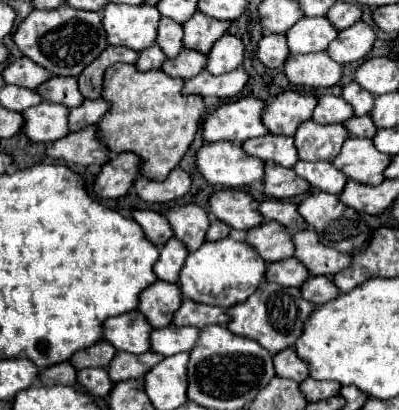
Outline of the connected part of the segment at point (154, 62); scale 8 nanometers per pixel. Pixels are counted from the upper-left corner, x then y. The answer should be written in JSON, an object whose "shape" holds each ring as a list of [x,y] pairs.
{"shape":[[[153,44],[153,46],[149,46],[149,48],[145,48],[145,50],[139,52],[139,58],[137,58],[137,62],[135,62],[135,68],[137,68],[139,72],[155,70],[155,68],[159,68],[159,66],[163,64],[163,60],[167,60],[165,54],[161,52],[161,48],[159,48],[157,44]]]}

